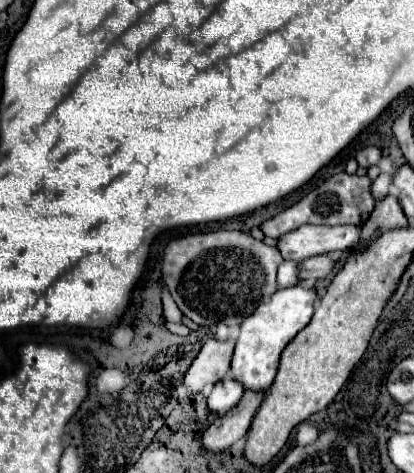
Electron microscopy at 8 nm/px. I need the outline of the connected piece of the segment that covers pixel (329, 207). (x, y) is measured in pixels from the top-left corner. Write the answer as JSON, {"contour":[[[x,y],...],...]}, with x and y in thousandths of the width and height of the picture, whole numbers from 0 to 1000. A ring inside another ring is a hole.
{"contour":[[[807,368],[792,381],[773,385],[758,402],[749,402],[725,427],[715,427],[710,436],[681,444],[676,452],[667,452],[662,461],[643,465],[628,474],[628,486],[638,490],[638,499],[652,503],[671,503],[729,474],[787,474],[787,478],[812,478],[812,474],[855,474],[855,478],[874,478],[894,448],[903,444],[903,414],[899,414],[899,381],[889,372],[860,372],[860,368]]]}

